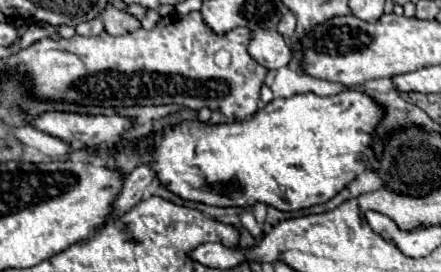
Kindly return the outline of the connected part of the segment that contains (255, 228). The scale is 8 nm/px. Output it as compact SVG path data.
M244 212L244 214L240 214L240 222L242 222L242 226L244 226L254 238L260 238L260 236L262 236L262 232L264 232L264 224L258 224L258 222L254 220L252 212Z

